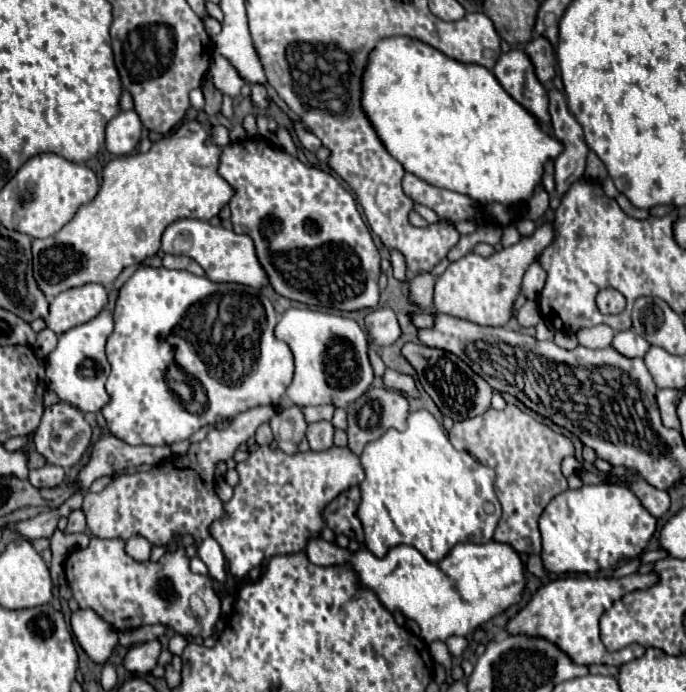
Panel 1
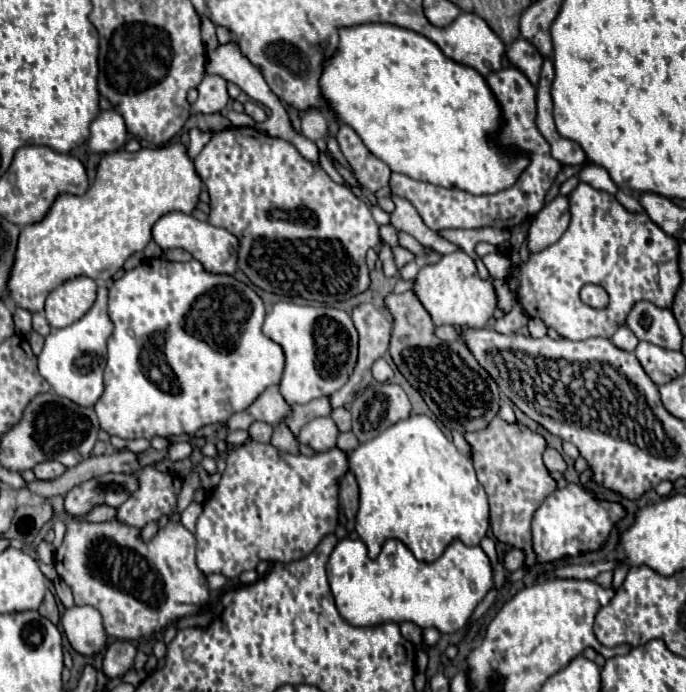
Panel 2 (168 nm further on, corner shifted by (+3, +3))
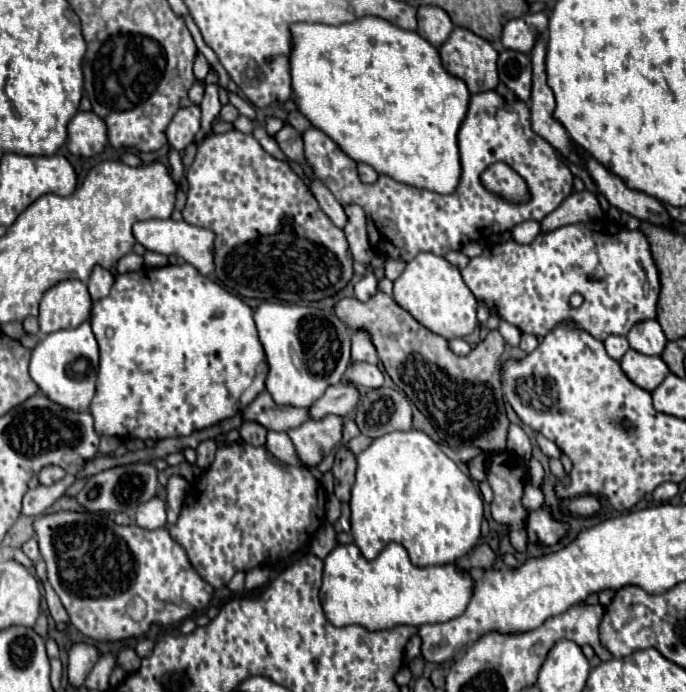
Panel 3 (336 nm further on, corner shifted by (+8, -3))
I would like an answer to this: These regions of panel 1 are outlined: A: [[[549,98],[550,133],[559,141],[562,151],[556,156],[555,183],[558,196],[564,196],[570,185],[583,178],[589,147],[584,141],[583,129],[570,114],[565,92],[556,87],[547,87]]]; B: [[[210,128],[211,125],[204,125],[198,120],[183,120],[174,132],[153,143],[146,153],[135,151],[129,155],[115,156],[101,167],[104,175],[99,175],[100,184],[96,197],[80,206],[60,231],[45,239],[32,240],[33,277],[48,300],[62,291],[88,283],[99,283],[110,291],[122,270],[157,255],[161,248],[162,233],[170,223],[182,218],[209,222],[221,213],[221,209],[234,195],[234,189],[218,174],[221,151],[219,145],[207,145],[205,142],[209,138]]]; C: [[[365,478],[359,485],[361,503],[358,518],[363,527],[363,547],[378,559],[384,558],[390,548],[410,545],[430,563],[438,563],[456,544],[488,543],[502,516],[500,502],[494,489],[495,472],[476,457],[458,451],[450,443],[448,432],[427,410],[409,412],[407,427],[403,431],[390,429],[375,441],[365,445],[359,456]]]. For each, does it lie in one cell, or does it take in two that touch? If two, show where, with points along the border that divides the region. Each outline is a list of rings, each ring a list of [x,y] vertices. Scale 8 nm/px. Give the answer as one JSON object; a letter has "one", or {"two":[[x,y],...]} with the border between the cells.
{"A":"one","B":"one","C":"one"}

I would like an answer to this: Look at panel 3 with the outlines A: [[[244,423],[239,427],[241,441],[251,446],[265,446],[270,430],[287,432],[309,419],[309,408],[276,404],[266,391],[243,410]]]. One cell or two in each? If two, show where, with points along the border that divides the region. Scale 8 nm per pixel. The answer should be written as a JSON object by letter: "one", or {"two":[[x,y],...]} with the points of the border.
{"A":{"two":[[244,421],[246,419],[257,421],[268,431]]}}

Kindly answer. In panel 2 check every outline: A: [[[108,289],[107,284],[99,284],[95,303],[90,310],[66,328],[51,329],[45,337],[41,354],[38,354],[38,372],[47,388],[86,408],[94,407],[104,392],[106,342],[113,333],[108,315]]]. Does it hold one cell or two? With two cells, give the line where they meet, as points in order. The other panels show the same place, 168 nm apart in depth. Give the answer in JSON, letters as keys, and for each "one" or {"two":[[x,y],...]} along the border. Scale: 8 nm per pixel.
{"A":"one"}

